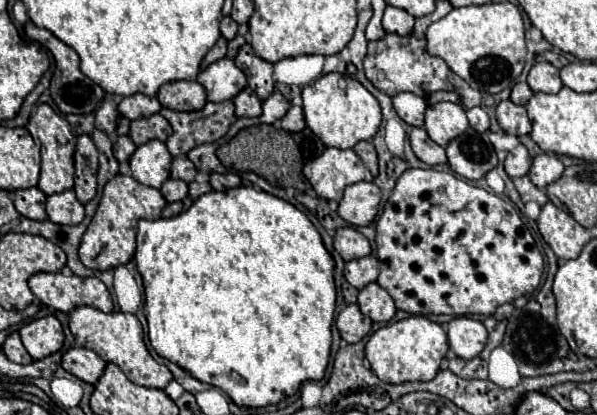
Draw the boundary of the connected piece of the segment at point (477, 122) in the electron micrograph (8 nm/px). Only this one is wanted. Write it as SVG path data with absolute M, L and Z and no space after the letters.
M472 107L472 109L466 111L466 115L468 115L468 121L470 121L470 127L472 127L472 129L476 129L478 133L488 131L490 119L488 119L488 115L484 113L482 107Z

